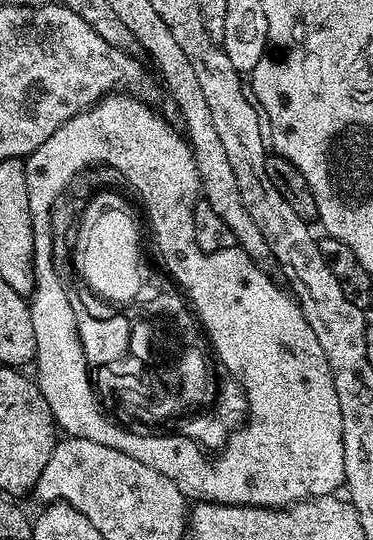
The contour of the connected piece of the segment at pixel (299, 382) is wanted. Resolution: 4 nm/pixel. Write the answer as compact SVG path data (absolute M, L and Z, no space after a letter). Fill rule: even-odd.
M111 94L102 97L97 104L93 104L91 108L87 108L86 111L76 114L68 122L64 122L60 126L60 130L56 134L52 134L52 138L48 138L48 142L44 142L44 146L40 146L33 152L32 155L25 157L25 164L27 170L27 184L28 184L28 201L31 207L31 222L32 230L35 236L35 288L32 295L32 299L29 301L30 313L32 314L32 330L36 330L36 350L38 351L36 357L36 365L38 364L38 376L36 375L36 383L39 390L44 394L44 398L48 402L48 406L52 410L54 415L55 425L59 429L63 428L63 433L66 436L79 436L80 438L88 438L92 442L100 442L100 446L112 446L112 450L120 450L120 454L128 454L128 458L136 458L136 462L144 462L144 466L152 466L152 470L160 470L160 474L164 474L164 478L172 478L172 482L176 482L176 486L180 486L180 490L185 492L187 501L190 502L205 502L207 504L235 504L236 506L248 506L249 508L288 508L292 504L300 504L304 500L315 500L318 496L333 497L334 492L343 487L346 483L346 475L344 474L344 430L342 429L342 423L340 422L340 398L336 398L336 386L334 385L334 379L332 378L332 370L328 366L328 358L324 358L324 350L320 350L320 342L314 340L314 335L309 332L306 327L306 319L302 317L302 313L298 306L298 301L287 297L282 292L277 292L278 288L270 281L270 276L266 273L267 269L263 265L257 264L252 257L243 252L241 248L235 246L233 248L221 248L219 252L203 252L197 244L193 243L191 237L188 236L177 236L173 241L166 241L163 244L161 250L164 250L165 257L169 258L171 267L174 267L176 278L174 278L174 284L172 288L166 287L166 292L162 292L162 300L150 300L150 316L154 316L154 308L158 308L158 316L162 316L162 324L154 324L154 320L150 320L150 324L146 324L146 320L142 320L142 308L130 308L130 318L123 318L121 320L117 318L108 318L107 320L101 320L98 317L98 310L92 303L92 289L88 286L88 280L82 272L70 272L68 274L56 274L54 268L50 268L50 228L46 228L46 208L49 208L50 201L57 192L60 191L63 185L66 184L67 180L71 177L70 164L83 164L94 166L96 164L102 164L108 159L115 160L117 166L122 168L126 172L126 164L134 170L138 168L138 172L162 172L164 168L190 168L190 204L193 208L200 203L200 185L198 182L198 171L196 170L196 162L194 161L194 153L191 152L189 143L181 135L178 136L157 116L155 109L151 105L143 104L141 100L129 95L129 94ZM192 295L194 299L198 300L200 307L200 318L194 310L184 310L188 306L192 306Z

